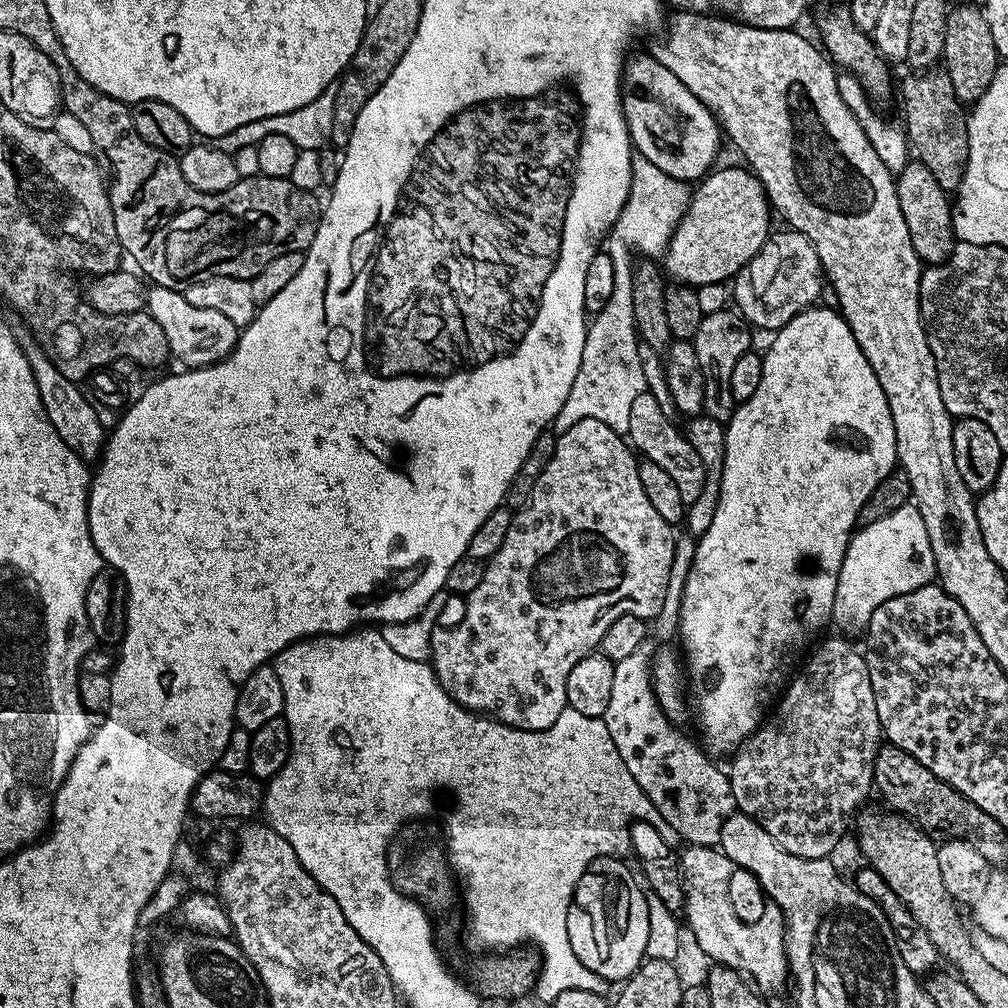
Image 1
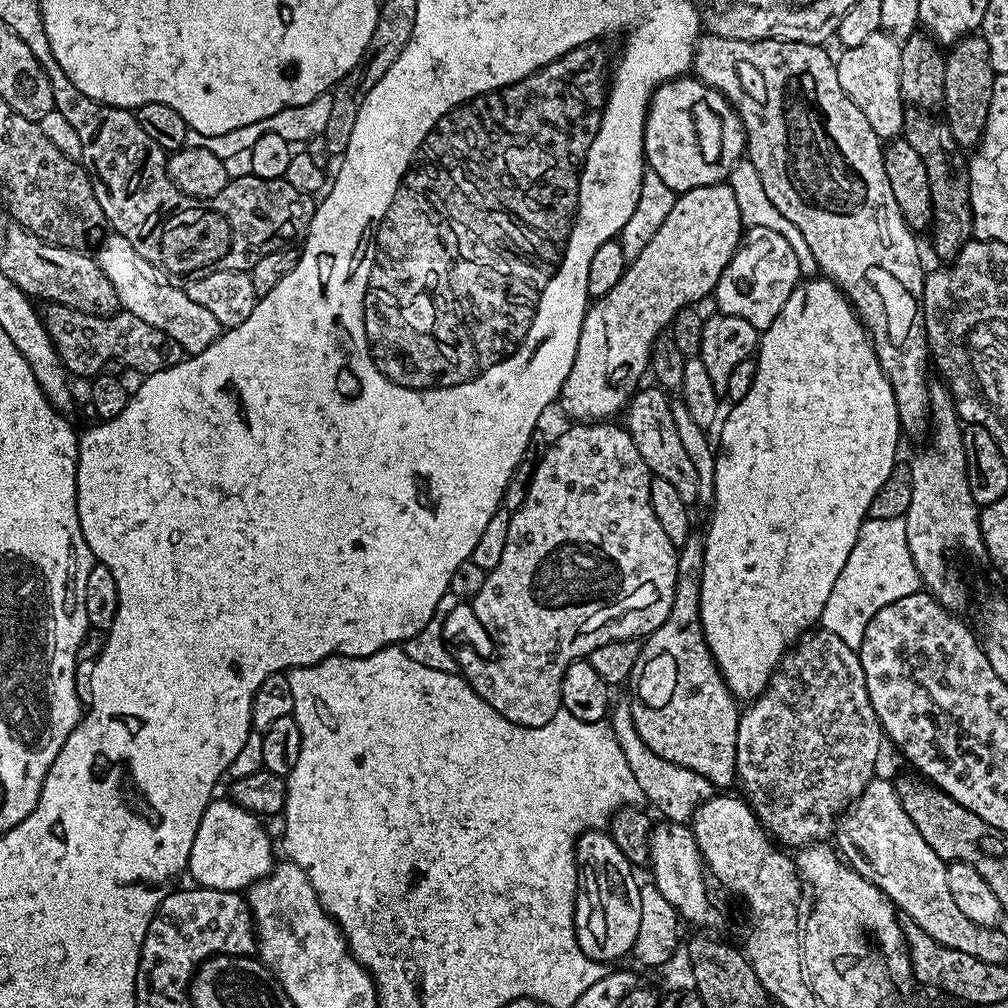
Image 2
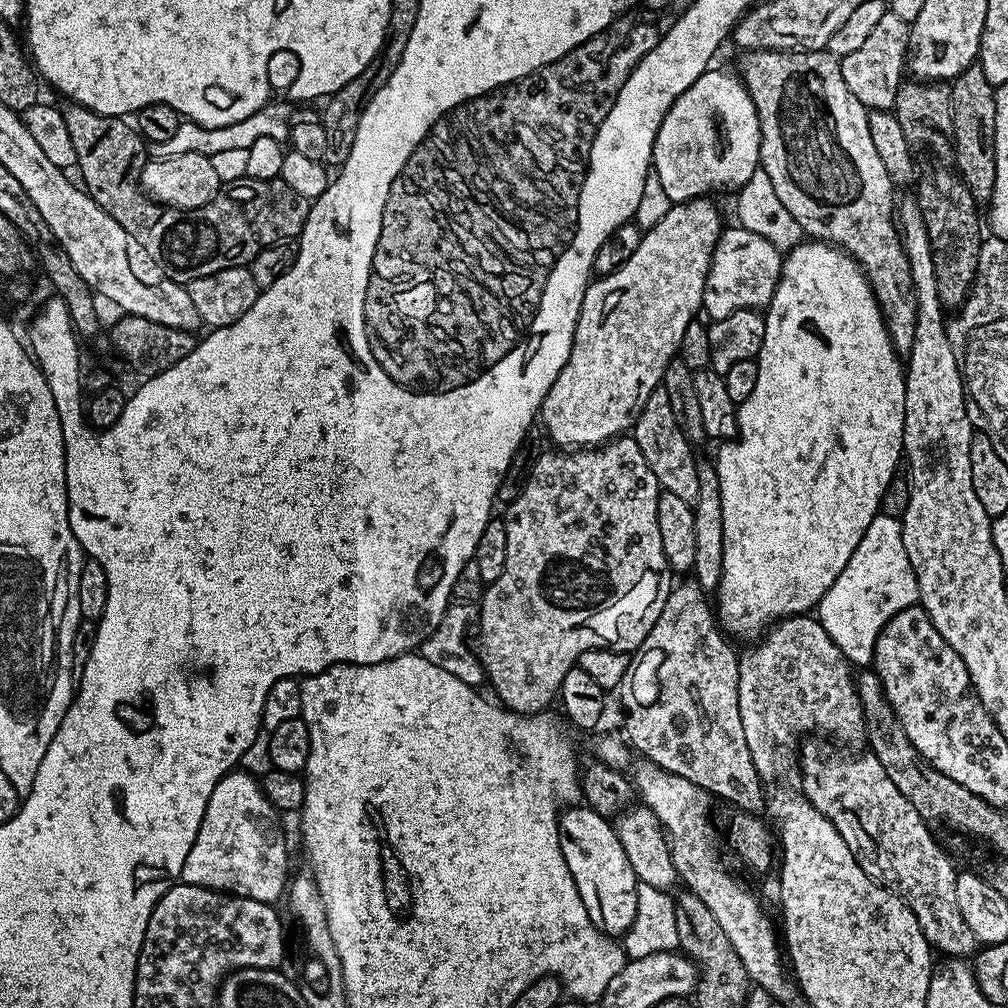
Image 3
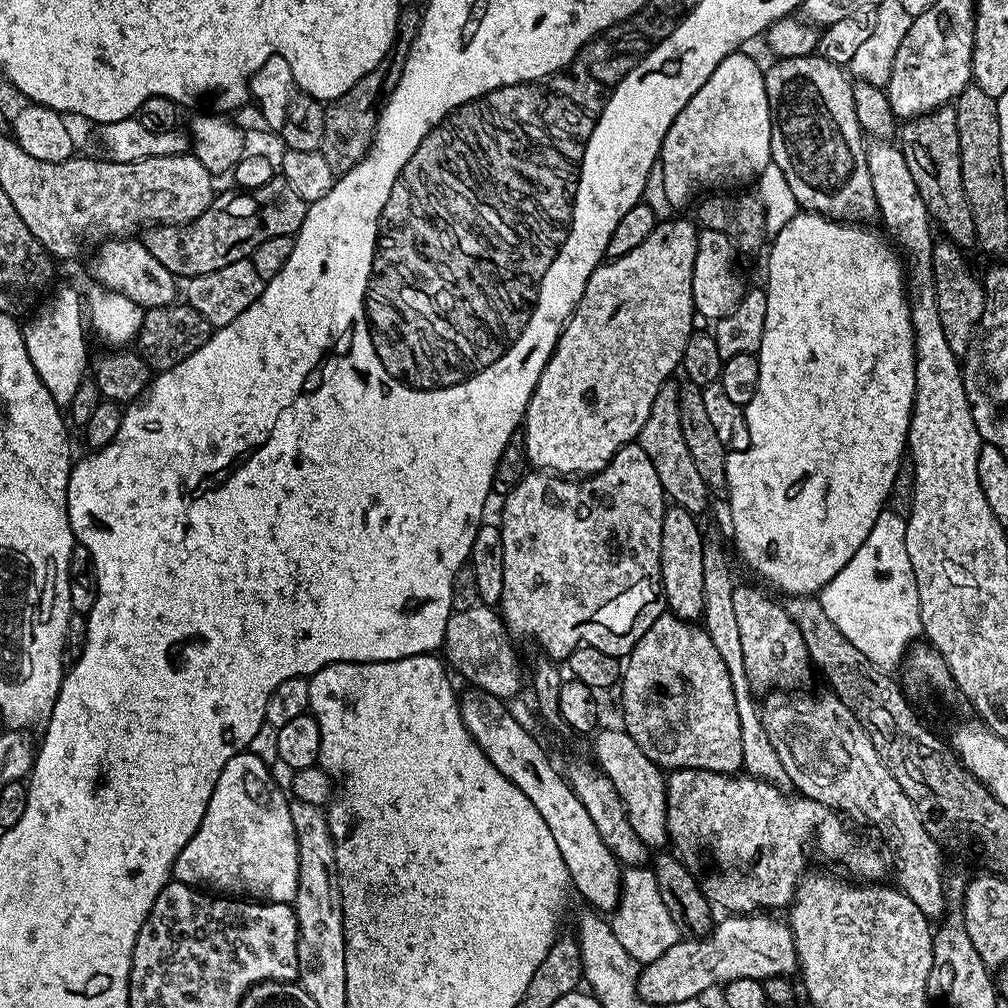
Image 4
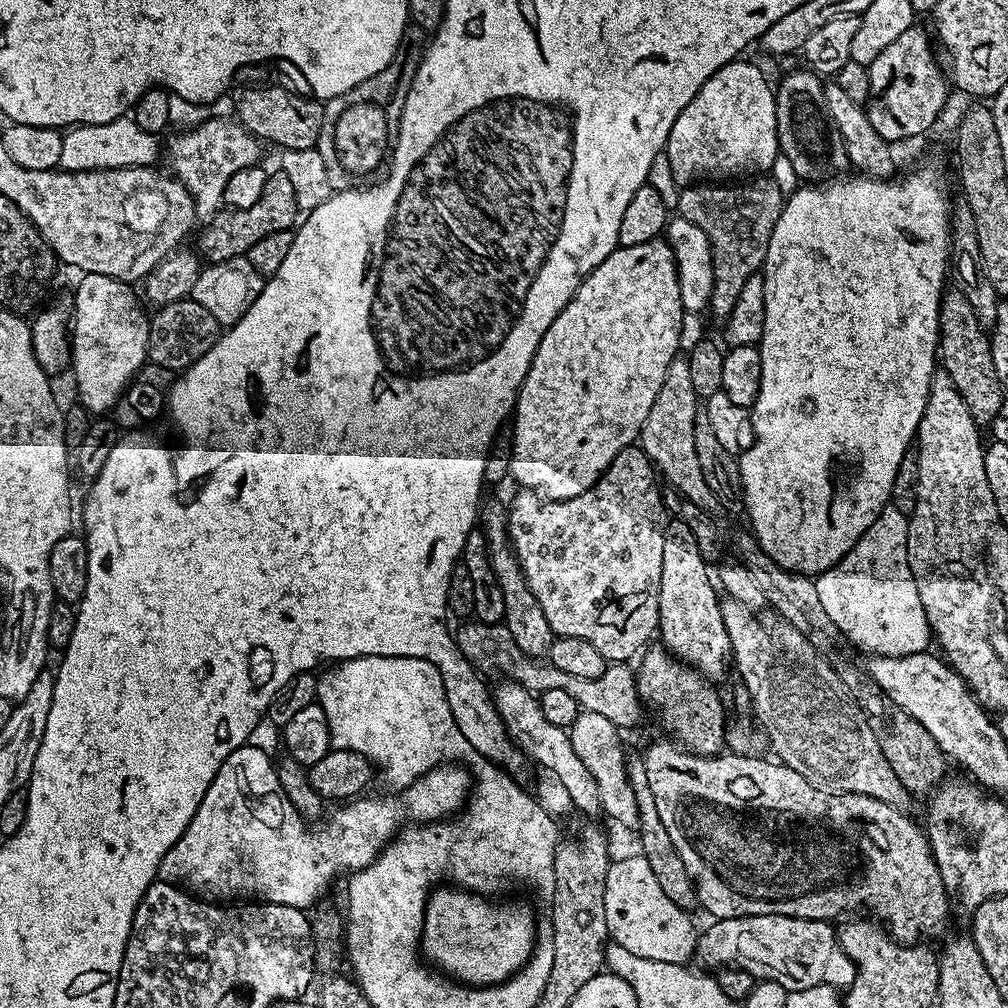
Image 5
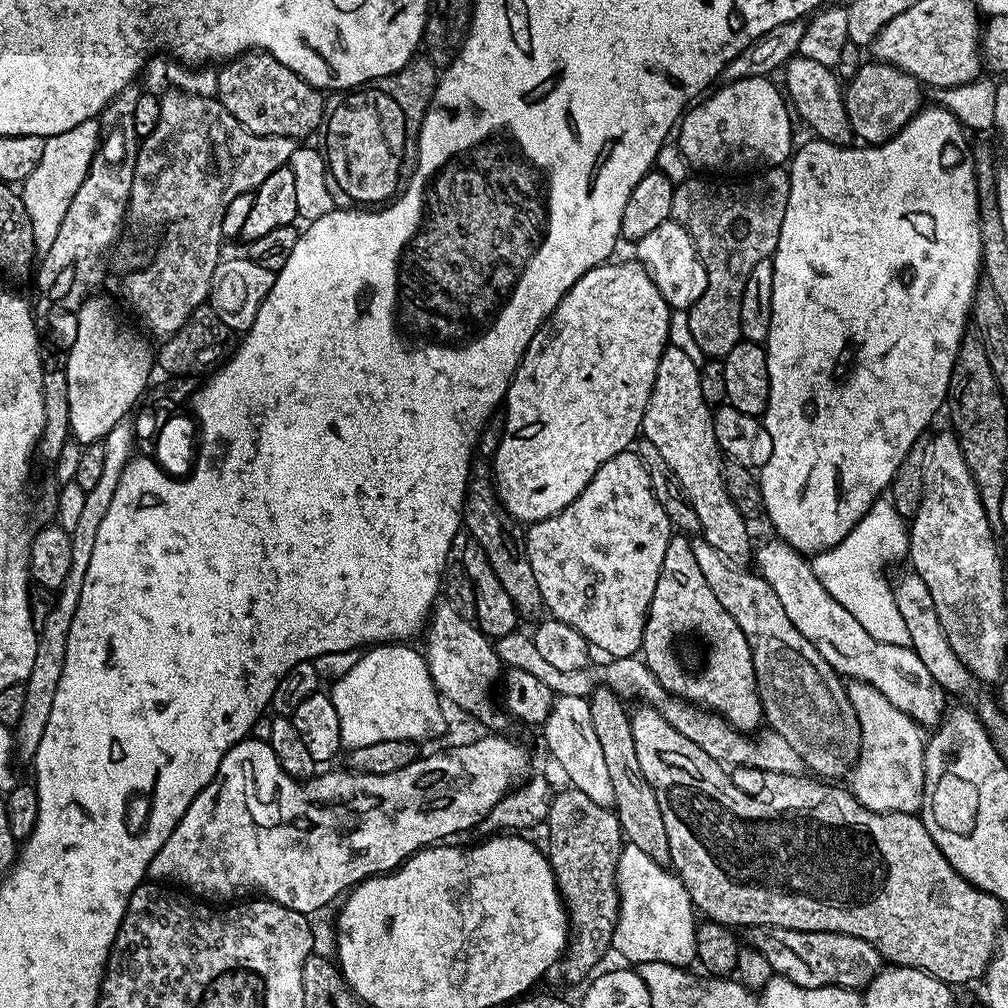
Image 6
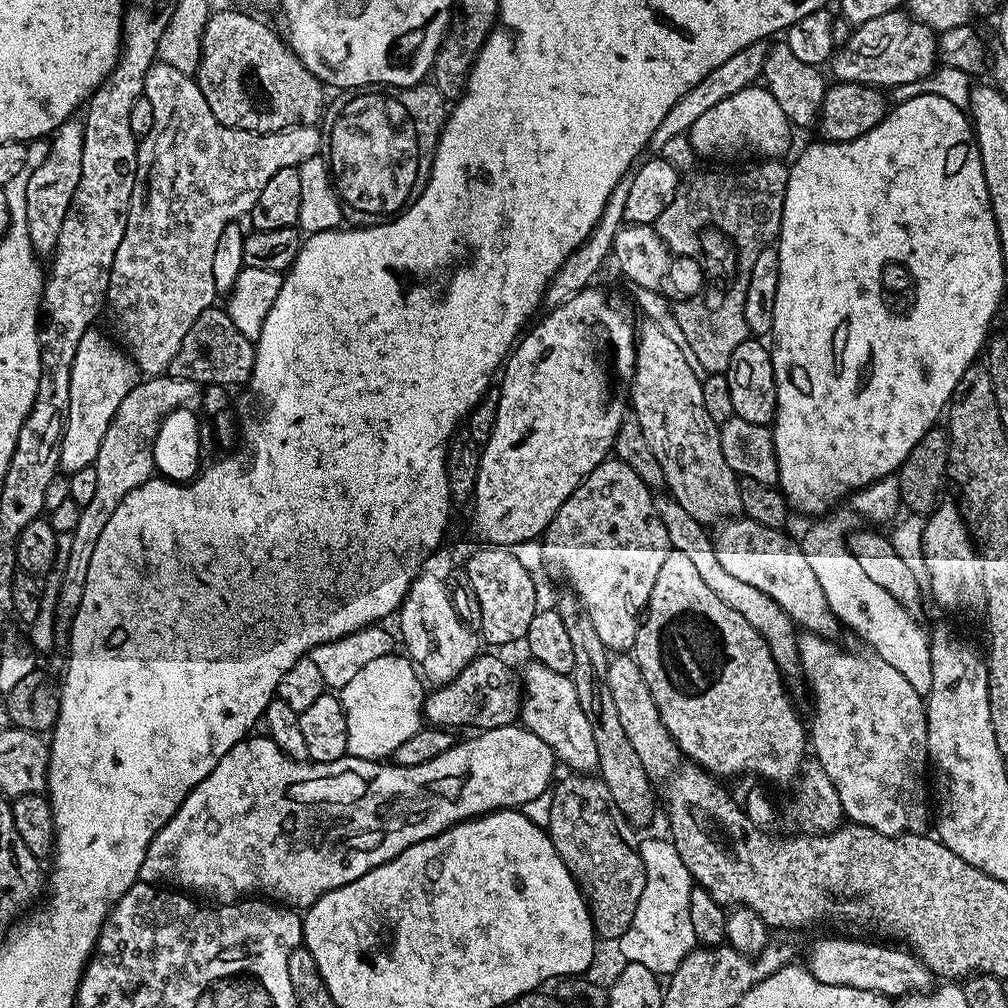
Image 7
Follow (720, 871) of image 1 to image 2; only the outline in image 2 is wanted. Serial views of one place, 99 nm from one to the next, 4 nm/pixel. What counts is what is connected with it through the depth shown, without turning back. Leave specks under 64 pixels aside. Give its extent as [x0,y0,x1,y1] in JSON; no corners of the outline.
[648,819,722,930]

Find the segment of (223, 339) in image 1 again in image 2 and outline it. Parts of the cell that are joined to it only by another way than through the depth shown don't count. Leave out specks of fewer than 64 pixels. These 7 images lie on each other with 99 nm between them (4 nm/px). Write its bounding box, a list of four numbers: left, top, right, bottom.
[94,234,222,355]

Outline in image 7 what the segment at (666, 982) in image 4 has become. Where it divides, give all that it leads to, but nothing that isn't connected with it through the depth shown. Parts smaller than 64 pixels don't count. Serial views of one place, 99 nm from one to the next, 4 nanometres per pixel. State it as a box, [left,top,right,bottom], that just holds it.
[806,936,934,998]

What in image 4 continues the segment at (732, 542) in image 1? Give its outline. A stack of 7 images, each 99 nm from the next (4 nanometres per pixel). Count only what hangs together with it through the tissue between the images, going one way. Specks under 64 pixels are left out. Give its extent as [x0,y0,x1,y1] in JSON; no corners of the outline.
[726,210,916,596]

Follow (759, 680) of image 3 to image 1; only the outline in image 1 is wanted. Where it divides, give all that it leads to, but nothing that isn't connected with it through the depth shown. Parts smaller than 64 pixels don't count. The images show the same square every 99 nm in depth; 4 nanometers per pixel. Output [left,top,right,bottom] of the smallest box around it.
[727,639,882,860]

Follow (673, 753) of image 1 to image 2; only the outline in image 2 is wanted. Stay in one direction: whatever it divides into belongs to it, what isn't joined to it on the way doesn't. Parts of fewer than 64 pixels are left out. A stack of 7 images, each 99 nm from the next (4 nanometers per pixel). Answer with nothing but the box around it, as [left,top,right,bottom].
[608,702,716,823]

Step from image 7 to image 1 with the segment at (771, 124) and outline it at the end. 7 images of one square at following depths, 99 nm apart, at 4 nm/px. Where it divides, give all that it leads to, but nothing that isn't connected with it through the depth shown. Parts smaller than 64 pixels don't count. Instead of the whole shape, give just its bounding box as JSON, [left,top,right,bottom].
[620,56,722,181]

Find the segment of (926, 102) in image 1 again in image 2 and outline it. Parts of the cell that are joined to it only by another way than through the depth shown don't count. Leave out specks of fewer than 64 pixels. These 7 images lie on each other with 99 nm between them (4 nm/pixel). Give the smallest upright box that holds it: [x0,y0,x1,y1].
[902,107,973,262]

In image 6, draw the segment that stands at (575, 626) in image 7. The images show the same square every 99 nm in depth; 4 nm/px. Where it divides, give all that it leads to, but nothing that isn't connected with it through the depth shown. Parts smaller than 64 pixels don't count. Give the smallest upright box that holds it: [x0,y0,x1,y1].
[587,686,670,865]

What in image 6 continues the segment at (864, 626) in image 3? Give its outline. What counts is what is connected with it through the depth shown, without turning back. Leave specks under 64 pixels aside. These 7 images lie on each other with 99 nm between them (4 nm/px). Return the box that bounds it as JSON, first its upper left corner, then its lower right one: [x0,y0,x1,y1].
[810,498,910,645]

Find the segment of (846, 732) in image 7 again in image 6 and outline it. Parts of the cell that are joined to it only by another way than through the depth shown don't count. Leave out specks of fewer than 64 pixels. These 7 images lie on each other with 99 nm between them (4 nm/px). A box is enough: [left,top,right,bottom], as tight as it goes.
[847,682,926,813]

